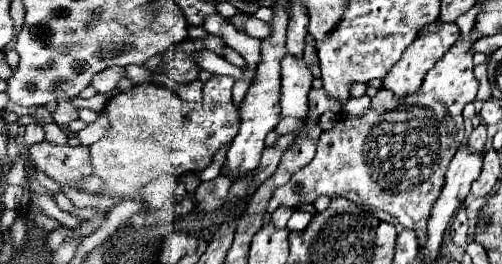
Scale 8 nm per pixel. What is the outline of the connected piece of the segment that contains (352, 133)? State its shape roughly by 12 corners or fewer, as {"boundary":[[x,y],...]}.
{"boundary":[[461,37],[339,115],[269,213],[349,191],[427,237],[479,81]]}

